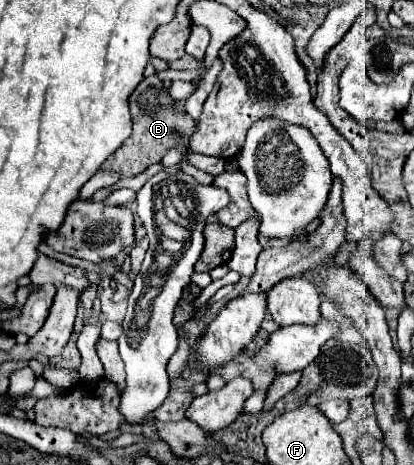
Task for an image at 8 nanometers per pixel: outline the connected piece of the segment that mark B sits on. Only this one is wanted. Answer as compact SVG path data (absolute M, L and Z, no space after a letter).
M151 75L139 83L139 87L129 97L129 109L133 117L133 133L123 145L101 165L101 171L117 173L121 179L135 177L143 173L149 165L159 163L163 155L179 143L187 143L191 133L195 131L195 121L189 115L179 115L173 107L173 99L169 91L163 87L163 81L157 75Z

